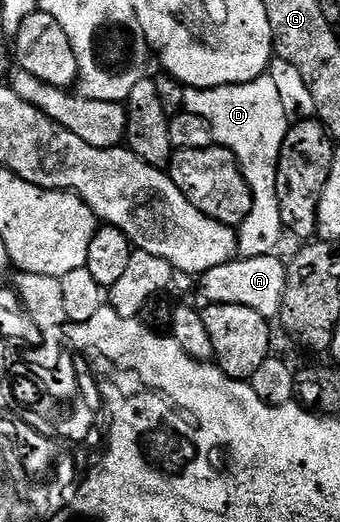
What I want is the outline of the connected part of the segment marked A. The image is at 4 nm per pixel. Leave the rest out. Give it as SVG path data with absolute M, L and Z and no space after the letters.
M278 255L245 256L225 262L221 266L213 266L213 270L203 273L203 296L207 304L232 304L233 306L249 306L249 310L257 310L269 322L278 317L283 309L285 286L287 285L287 264L278 260Z

